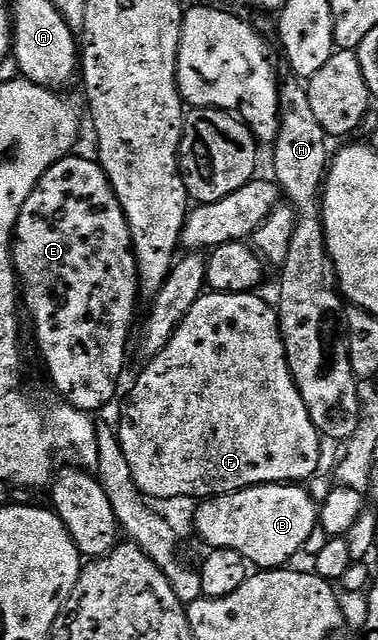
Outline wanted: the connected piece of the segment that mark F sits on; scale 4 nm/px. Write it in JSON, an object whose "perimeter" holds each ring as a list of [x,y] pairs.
{"perimeter":[[[217,292],[203,293],[202,297],[192,304],[188,316],[180,320],[176,332],[164,344],[159,354],[153,355],[150,362],[138,374],[130,395],[125,395],[122,412],[116,431],[120,448],[131,468],[132,480],[136,488],[147,499],[152,498],[194,498],[205,500],[216,498],[219,494],[231,494],[237,490],[247,490],[249,486],[267,486],[268,484],[302,484],[318,470],[318,461],[322,458],[323,439],[318,429],[312,424],[312,416],[308,416],[308,408],[304,408],[304,400],[294,383],[292,372],[288,368],[286,349],[282,333],[278,327],[278,311],[261,298],[261,293],[247,292],[245,294],[220,294]]]}

